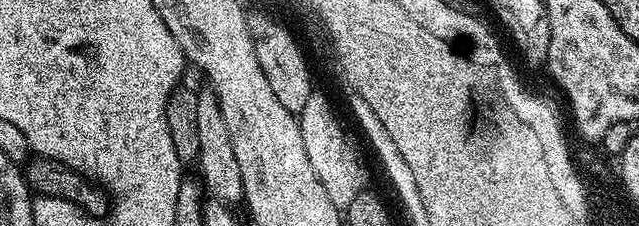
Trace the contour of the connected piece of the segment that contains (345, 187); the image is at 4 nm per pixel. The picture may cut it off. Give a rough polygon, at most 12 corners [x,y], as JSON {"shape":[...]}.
{"shape":[[312,91],[301,142],[329,202],[365,191],[363,168],[331,104]]}

